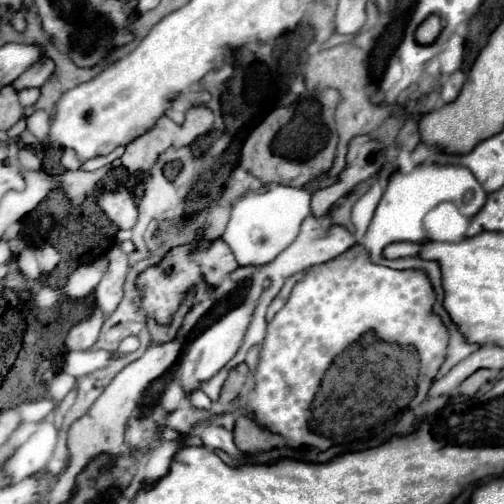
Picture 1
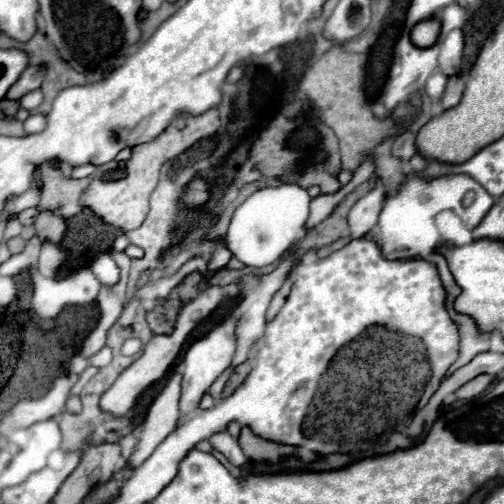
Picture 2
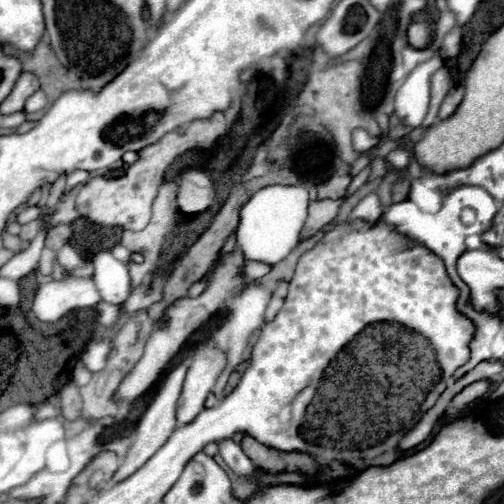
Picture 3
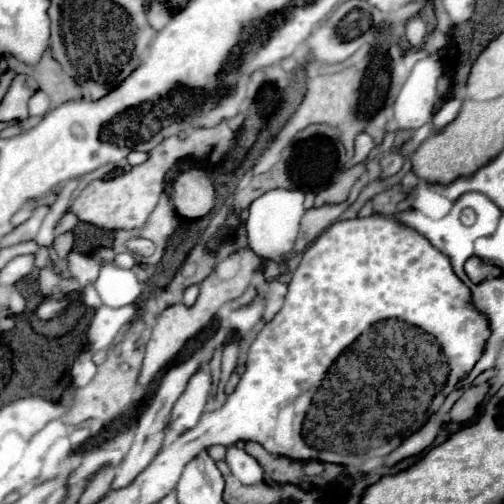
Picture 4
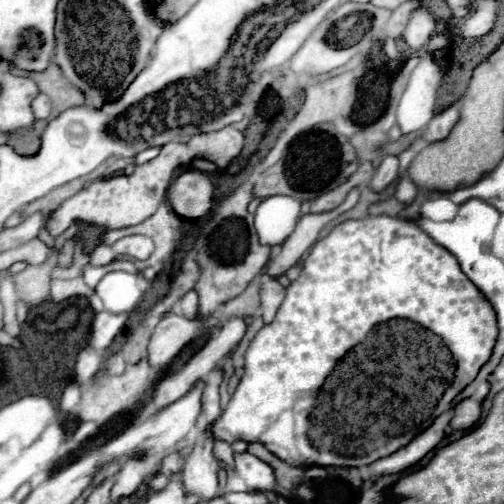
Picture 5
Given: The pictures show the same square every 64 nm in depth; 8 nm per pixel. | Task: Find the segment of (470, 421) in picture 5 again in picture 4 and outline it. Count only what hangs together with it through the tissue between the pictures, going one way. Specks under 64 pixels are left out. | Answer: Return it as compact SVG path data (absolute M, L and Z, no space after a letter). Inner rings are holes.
M472 386L472 388L464 390L462 396L456 400L456 404L452 406L452 412L450 412L452 420L456 420L456 422L470 420L476 414L476 408L482 402L482 398L484 398L482 386Z

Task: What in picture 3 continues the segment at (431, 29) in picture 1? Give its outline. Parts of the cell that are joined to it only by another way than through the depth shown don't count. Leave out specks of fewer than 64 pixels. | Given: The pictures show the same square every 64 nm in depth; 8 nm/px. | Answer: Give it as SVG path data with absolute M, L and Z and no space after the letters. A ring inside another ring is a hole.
M414 22L408 28L408 42L414 48L428 48L432 42L432 30L426 22Z

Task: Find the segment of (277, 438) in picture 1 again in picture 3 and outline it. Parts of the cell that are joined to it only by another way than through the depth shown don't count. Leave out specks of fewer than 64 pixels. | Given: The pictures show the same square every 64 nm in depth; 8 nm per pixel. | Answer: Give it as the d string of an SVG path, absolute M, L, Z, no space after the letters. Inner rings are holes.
M248 434L242 438L242 450L256 466L260 466L268 472L280 472L280 470L310 472L316 466L314 462L310 462L306 466L304 464L306 454L302 454L302 452L282 452L282 450L276 450L276 448L268 448Z

